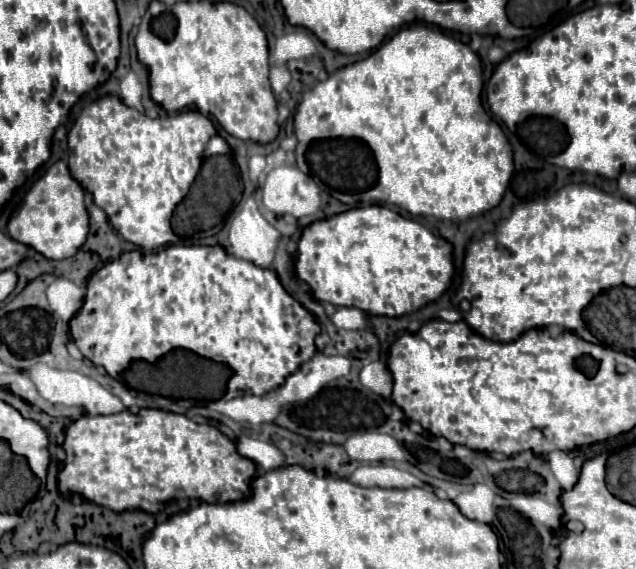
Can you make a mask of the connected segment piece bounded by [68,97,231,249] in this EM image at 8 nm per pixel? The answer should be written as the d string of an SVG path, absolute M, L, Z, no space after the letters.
M102 97L84 109L68 131L68 169L82 189L94 197L94 203L108 215L110 225L126 241L142 249L158 249L176 241L168 221L172 217L172 209L180 203L184 193L188 193L188 185L192 185L200 169L200 161L211 154L230 154L230 149L216 133L212 121L200 111L184 111L176 117L150 119L144 113L126 107L120 97Z

